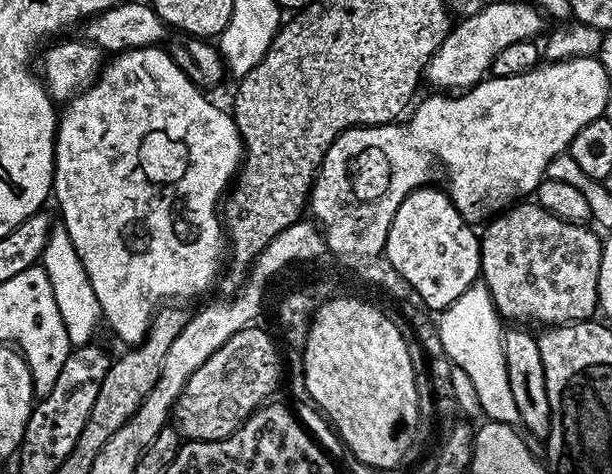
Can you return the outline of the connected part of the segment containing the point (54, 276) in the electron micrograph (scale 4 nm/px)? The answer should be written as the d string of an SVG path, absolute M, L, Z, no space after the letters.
M61 221L52 226L49 241L45 241L41 265L49 277L57 310L61 312L61 321L65 325L65 333L69 333L72 348L88 346L94 340L91 338L95 330L101 327L99 302L97 293L93 293L93 285L89 285L89 273L85 273L85 265L81 265L81 257L77 257L77 249L73 249L73 241L69 241L69 233Z

